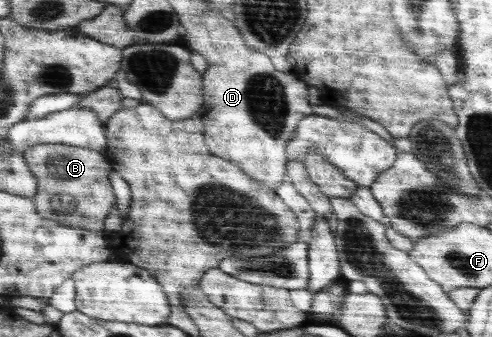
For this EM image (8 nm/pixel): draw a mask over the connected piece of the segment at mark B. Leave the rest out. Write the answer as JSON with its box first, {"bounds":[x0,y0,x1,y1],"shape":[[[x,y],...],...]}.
{"bounds":[22,143,115,232],"shape":[[[45,143],[45,144],[34,144],[33,146],[27,148],[27,150],[24,150],[22,153],[24,154],[24,158],[28,163],[28,165],[30,166],[30,169],[33,170],[33,174],[36,176],[38,180],[38,193],[36,194],[36,196],[32,197],[32,200],[33,202],[37,202],[37,204],[35,204],[35,206],[37,206],[36,209],[38,211],[41,210],[41,212],[39,213],[42,216],[44,216],[46,219],[53,220],[65,226],[83,227],[84,229],[95,232],[103,230],[103,220],[107,218],[109,210],[111,210],[111,208],[114,207],[113,204],[115,204],[115,193],[113,192],[113,187],[108,175],[113,170],[113,168],[111,167],[111,164],[105,157],[103,151],[98,151],[89,147],[85,148],[70,144]]]}

